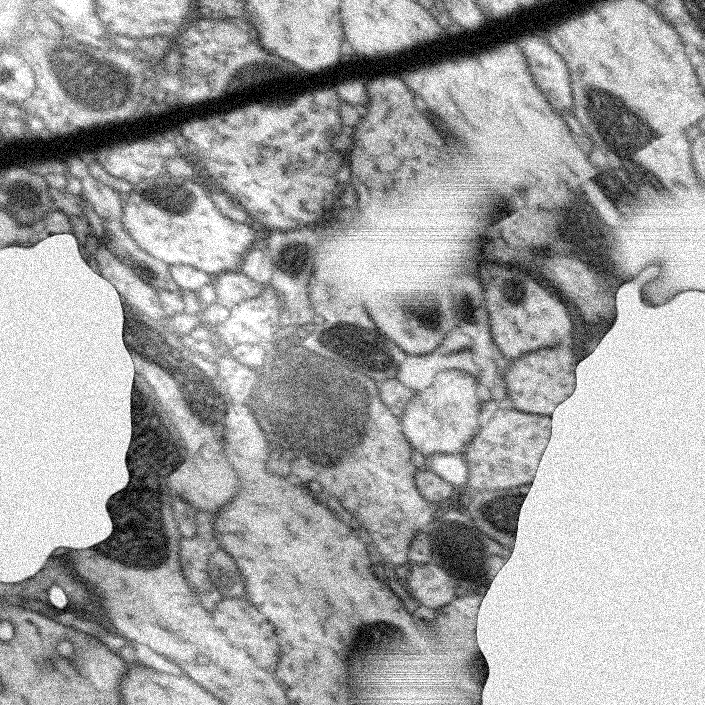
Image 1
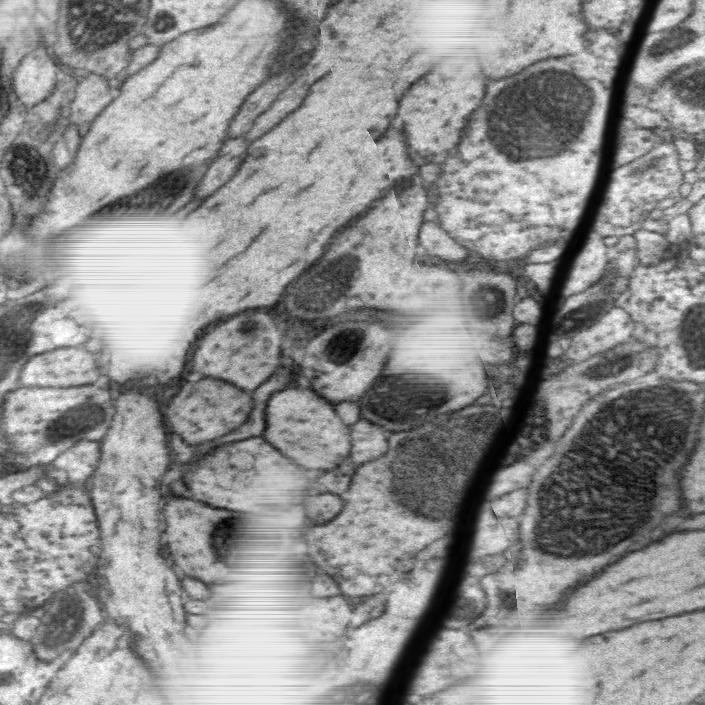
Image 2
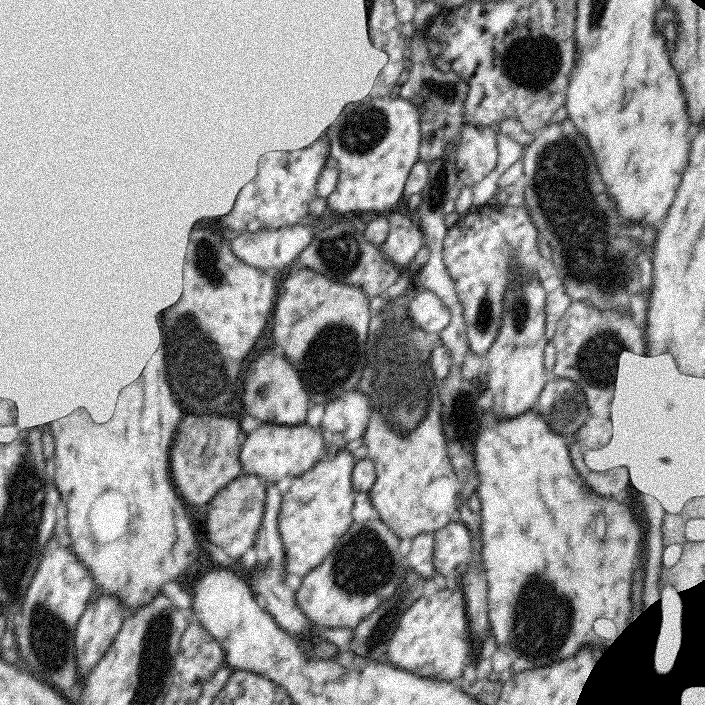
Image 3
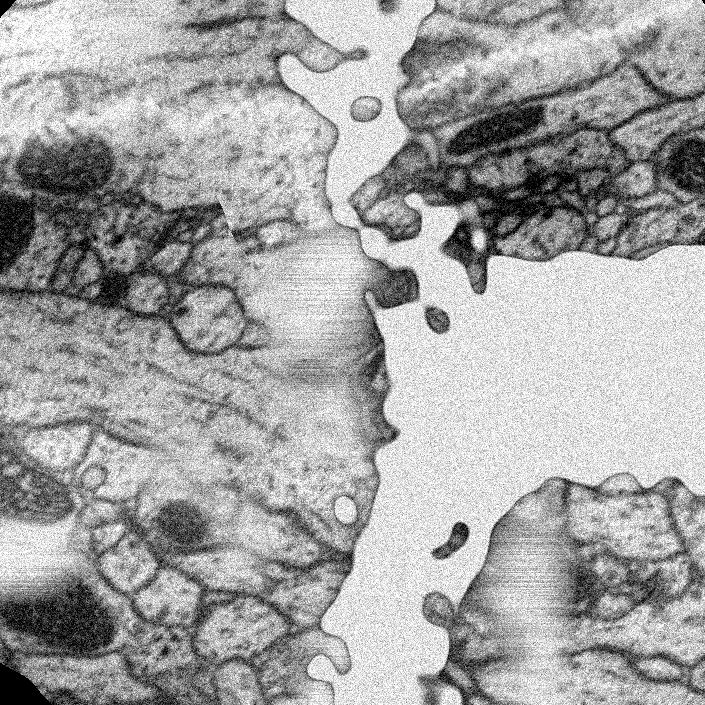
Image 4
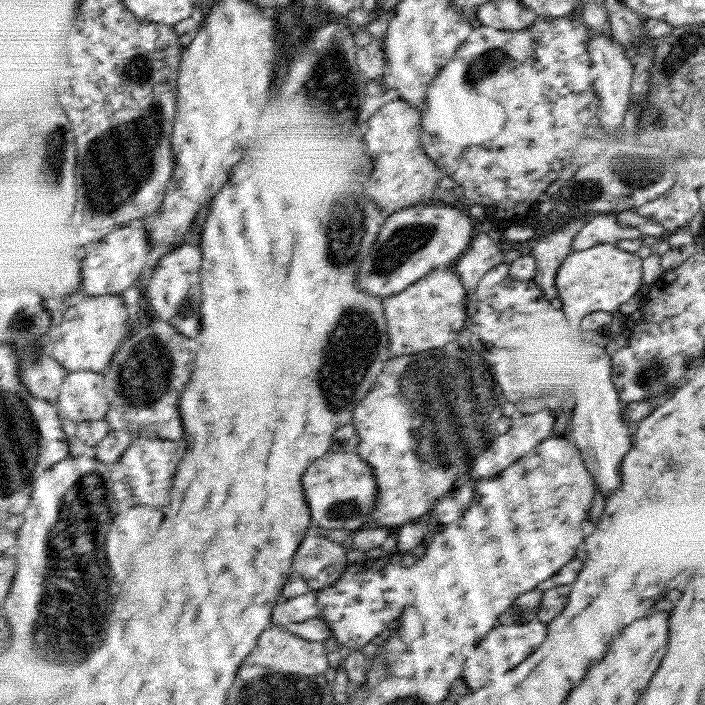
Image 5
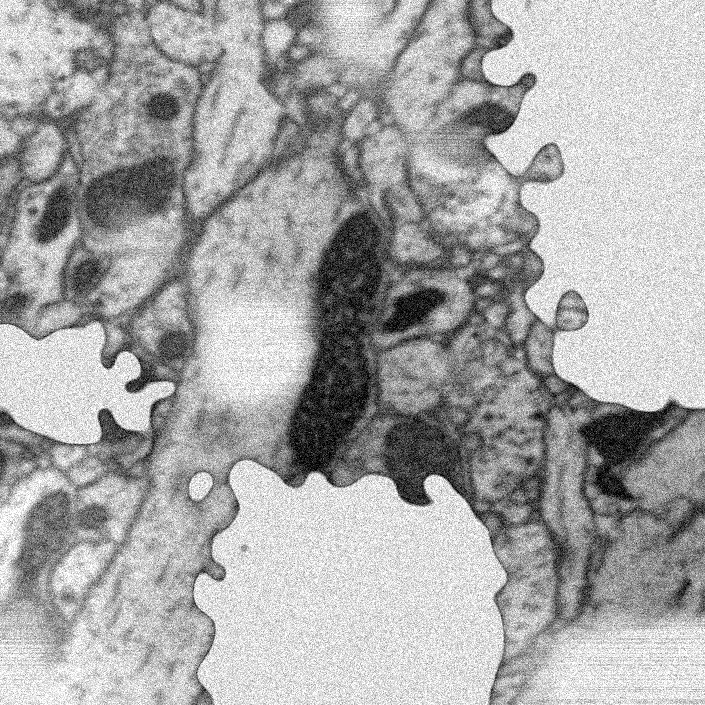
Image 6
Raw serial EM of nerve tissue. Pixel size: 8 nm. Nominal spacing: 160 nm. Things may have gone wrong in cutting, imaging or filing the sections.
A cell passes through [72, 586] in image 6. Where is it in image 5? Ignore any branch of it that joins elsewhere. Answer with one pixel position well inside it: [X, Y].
[132, 529]

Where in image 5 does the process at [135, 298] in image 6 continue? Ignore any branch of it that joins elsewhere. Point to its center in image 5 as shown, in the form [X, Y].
[119, 261]

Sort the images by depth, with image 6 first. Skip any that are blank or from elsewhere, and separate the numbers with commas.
6, 5, 4, 1, 2, 3

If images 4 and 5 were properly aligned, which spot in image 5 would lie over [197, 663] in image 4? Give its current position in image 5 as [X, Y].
[37, 295]

